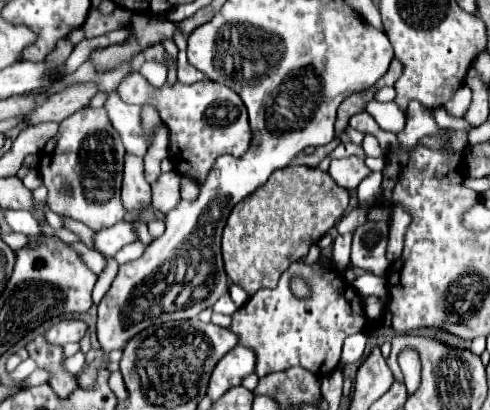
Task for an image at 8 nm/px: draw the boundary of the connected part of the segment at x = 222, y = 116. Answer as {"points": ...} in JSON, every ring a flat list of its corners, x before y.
{"points":[[132,72,120,82,118,94,128,104,154,104,158,108,162,122,170,130,170,160,174,170,198,184,206,180,218,156,230,154,240,158,250,148,252,130,248,130,246,106,228,86,204,80,190,86,176,82,174,86,155,89,139,72]]}

